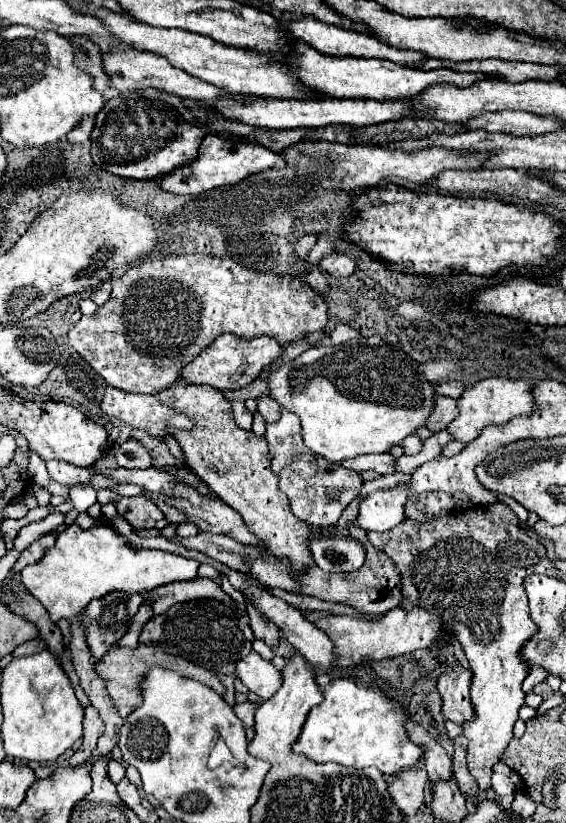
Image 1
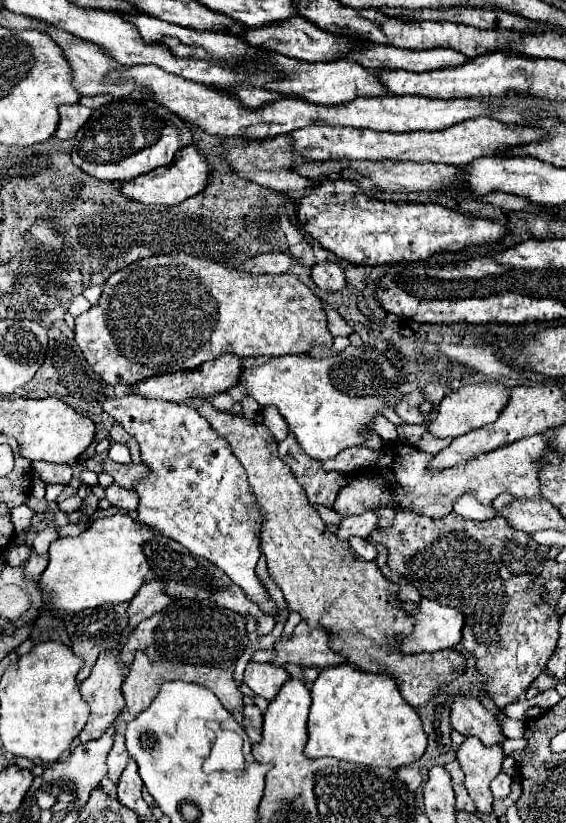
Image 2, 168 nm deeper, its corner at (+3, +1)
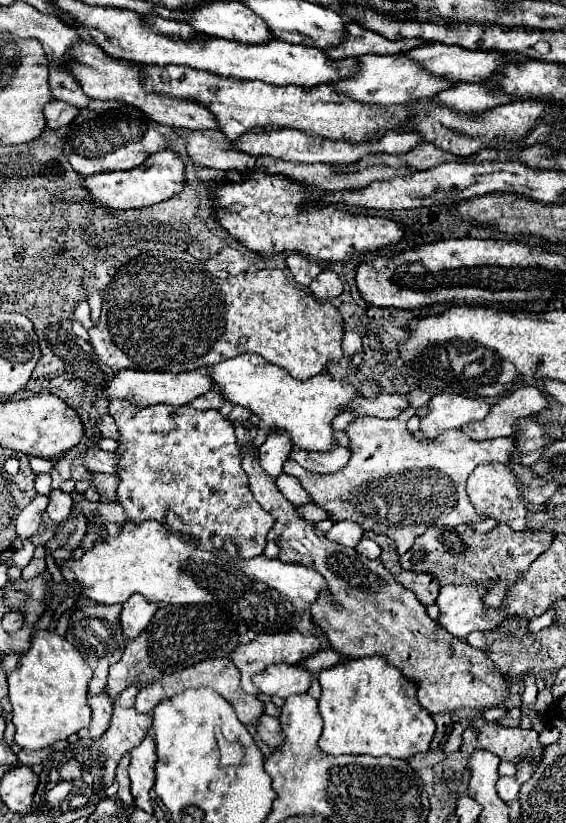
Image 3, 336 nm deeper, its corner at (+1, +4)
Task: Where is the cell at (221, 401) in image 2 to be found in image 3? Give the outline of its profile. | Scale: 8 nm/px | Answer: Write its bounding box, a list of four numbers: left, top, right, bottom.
[189,389,225,409]

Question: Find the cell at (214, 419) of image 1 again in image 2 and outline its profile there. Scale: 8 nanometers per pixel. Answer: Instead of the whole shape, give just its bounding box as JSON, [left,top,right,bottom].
[195,398,465,708]

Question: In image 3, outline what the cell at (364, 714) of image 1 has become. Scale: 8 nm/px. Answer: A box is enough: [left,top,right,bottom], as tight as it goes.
[319,657,435,759]

